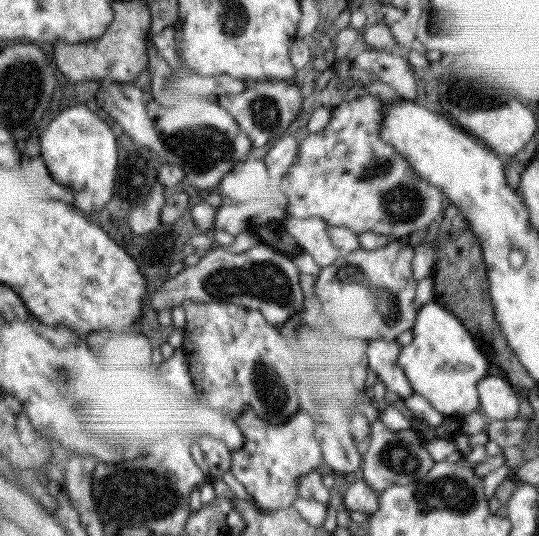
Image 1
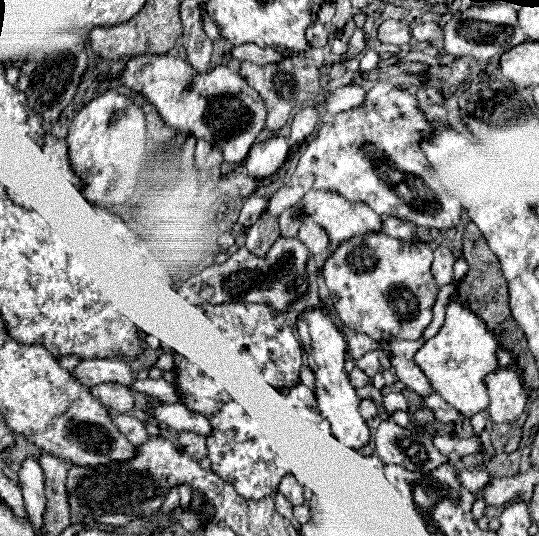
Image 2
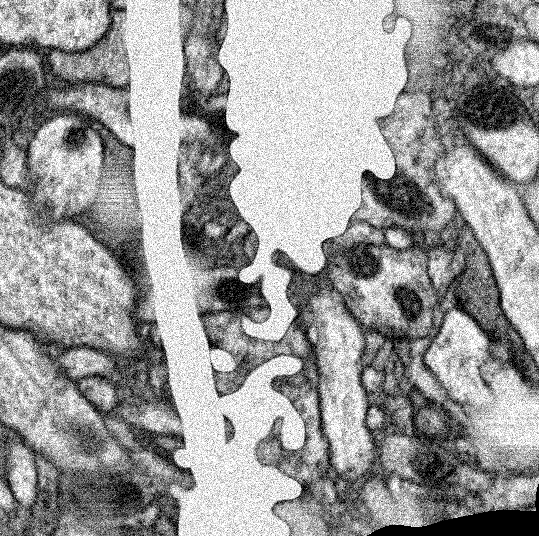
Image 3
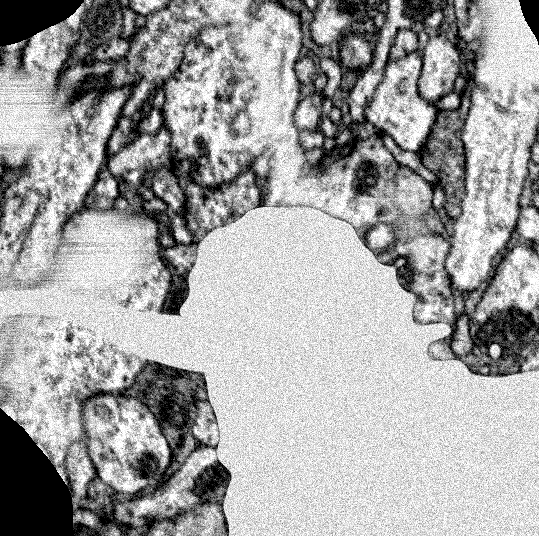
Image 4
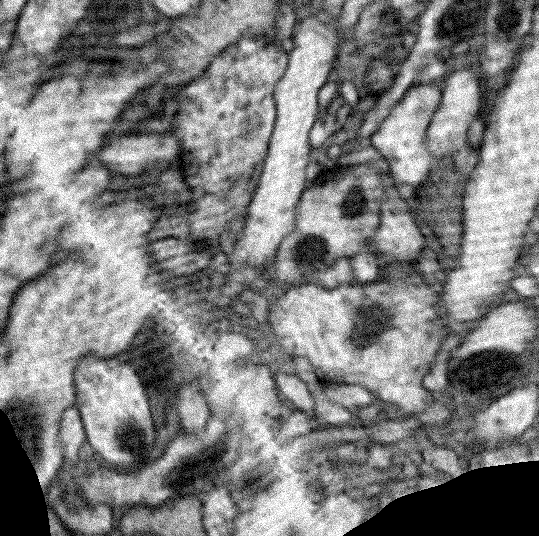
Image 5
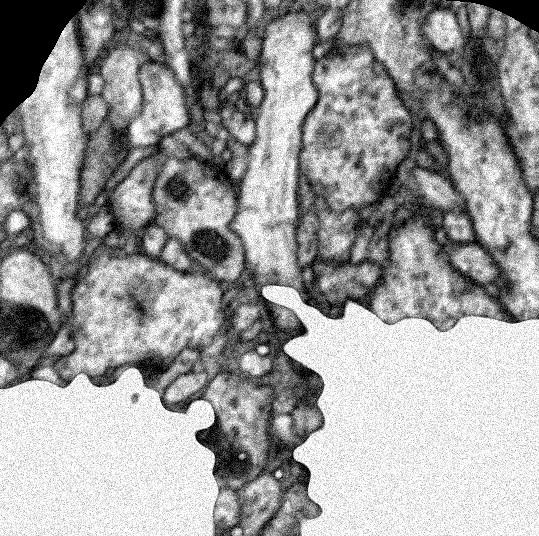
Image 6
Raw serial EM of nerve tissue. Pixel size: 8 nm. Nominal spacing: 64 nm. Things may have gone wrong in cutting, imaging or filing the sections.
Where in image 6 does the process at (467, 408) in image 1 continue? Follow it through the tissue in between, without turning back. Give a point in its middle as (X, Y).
(165, 110)

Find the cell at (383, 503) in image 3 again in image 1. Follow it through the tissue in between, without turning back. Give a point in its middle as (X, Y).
(358, 496)

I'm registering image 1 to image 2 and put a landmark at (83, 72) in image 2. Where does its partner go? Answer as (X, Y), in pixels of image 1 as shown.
(48, 87)

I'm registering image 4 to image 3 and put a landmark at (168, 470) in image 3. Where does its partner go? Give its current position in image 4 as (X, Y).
(146, 90)

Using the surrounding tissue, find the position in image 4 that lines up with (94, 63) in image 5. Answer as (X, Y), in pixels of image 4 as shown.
(93, 84)

